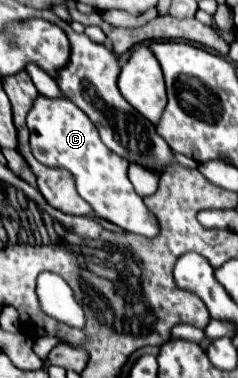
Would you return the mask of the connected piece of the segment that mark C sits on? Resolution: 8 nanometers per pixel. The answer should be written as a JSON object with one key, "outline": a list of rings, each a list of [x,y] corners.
{"outline":[[[38,95],[26,121],[34,157],[48,167],[68,169],[74,175],[78,193],[90,203],[92,211],[98,217],[136,235],[156,237],[160,233],[158,219],[148,211],[142,197],[128,181],[128,161],[104,147],[94,123],[88,119],[88,115],[84,115],[84,111],[80,111],[80,107],[76,107],[66,97],[48,99],[44,95]]]}

